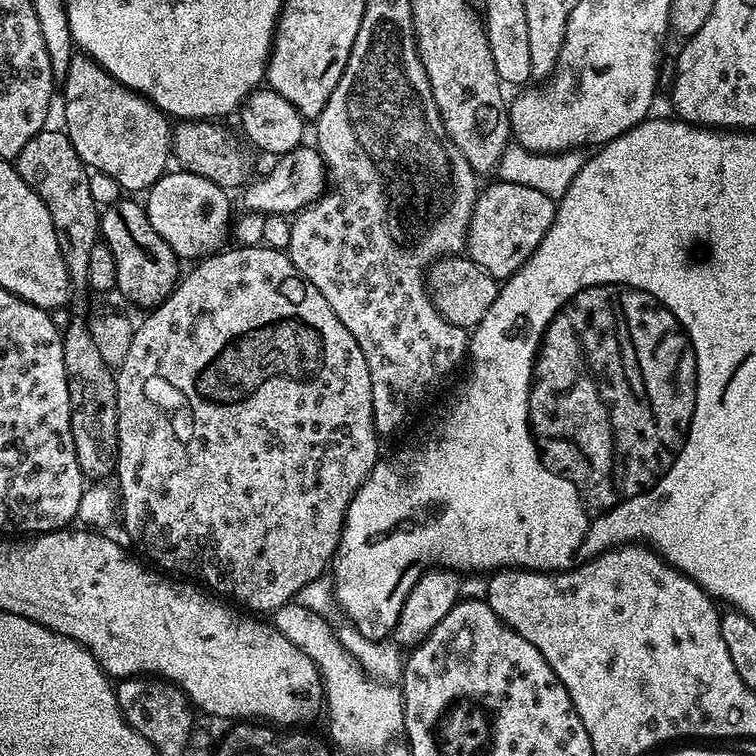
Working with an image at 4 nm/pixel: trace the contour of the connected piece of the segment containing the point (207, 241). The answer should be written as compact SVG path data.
M170 170L148 189L144 205L150 224L167 242L177 259L198 260L219 251L225 245L227 236L229 239L233 214L228 196L225 189L198 174Z

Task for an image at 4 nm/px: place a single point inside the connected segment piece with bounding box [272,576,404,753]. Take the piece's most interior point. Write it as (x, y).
(364, 715)

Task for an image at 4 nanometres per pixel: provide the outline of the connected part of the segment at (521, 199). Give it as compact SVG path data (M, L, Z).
M497 179L495 183L485 192L483 189L476 197L476 205L470 214L466 256L482 270L488 272L497 282L503 282L531 258L534 250L538 250L542 238L546 238L546 230L550 230L550 226L556 221L557 201L546 194L541 194L539 190L530 190L530 186L514 186L514 182L501 179Z

